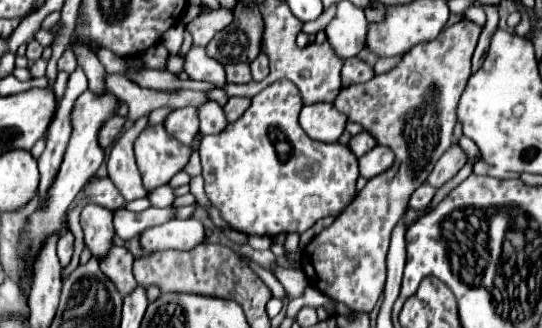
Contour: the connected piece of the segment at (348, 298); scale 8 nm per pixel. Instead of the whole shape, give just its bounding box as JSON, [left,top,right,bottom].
[302,20,482,312]

